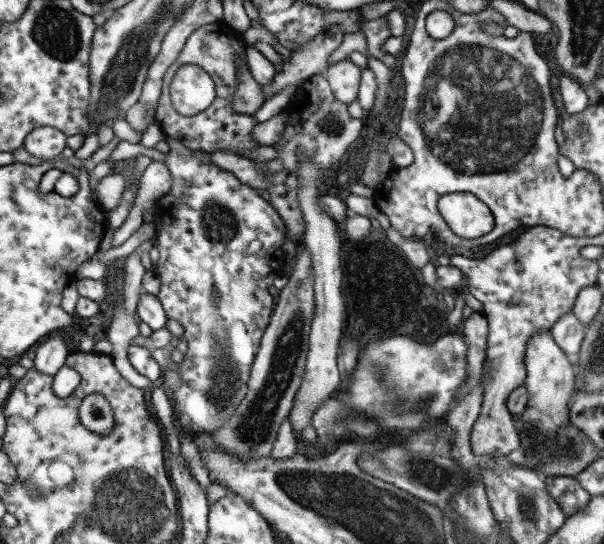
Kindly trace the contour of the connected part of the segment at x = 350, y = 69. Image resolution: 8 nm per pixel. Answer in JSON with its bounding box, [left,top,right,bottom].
[324,58,360,104]

